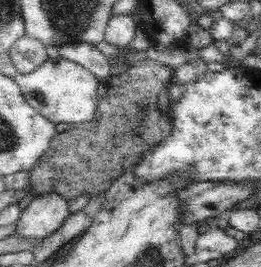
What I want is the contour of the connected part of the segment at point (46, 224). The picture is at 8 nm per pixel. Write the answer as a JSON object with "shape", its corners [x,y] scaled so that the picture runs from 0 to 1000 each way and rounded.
{"shape":[[[211,715],[134,734],[61,828],[61,876],[157,895],[234,850],[264,805],[261,753]]]}

